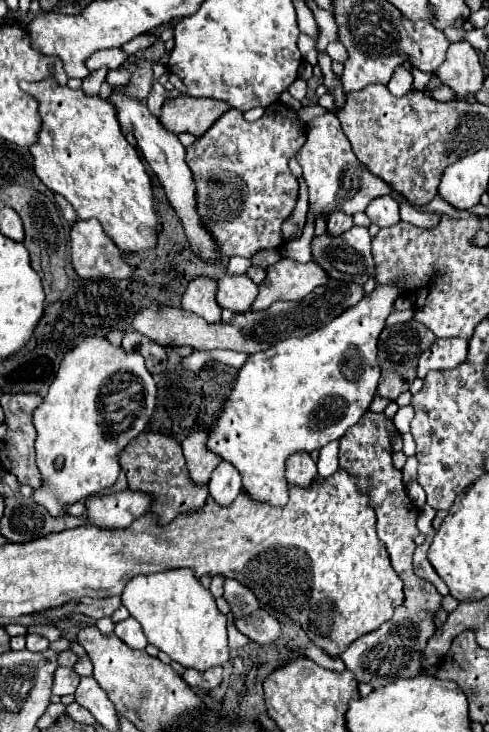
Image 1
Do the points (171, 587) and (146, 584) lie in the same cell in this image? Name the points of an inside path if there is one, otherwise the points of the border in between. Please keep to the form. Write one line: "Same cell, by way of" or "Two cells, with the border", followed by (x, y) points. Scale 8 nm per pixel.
Same cell, by way of (156, 586)

